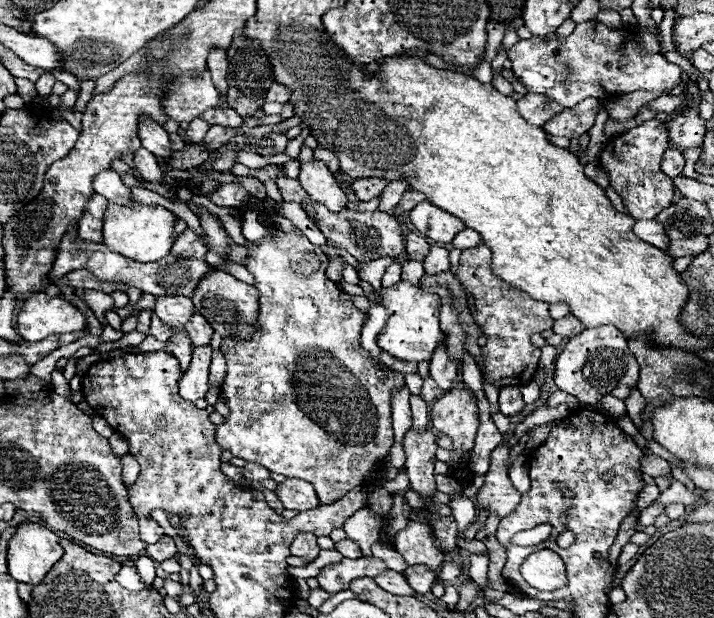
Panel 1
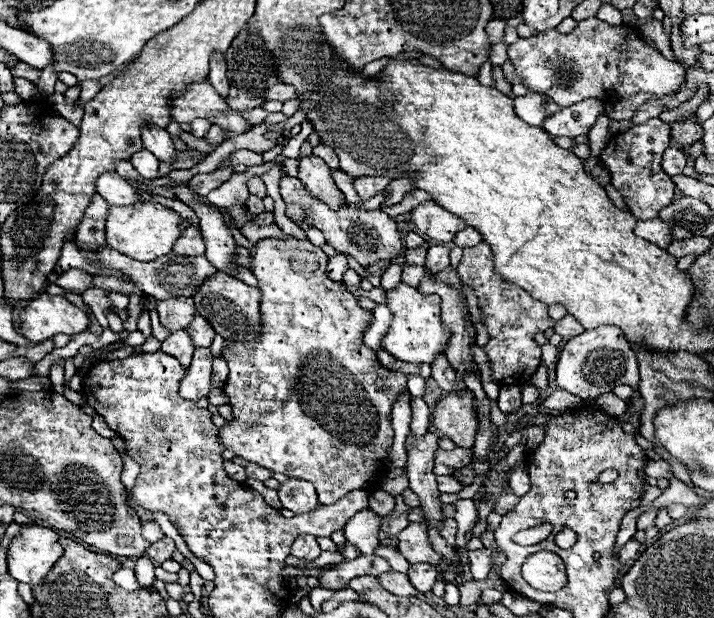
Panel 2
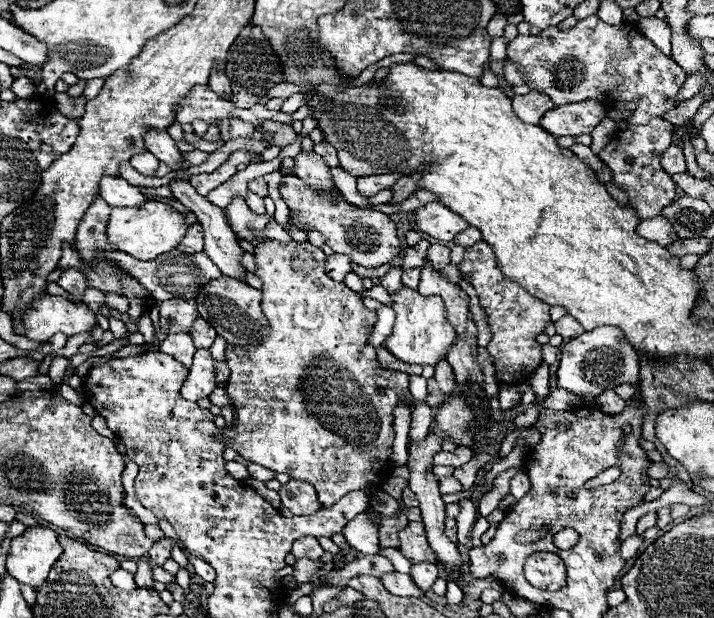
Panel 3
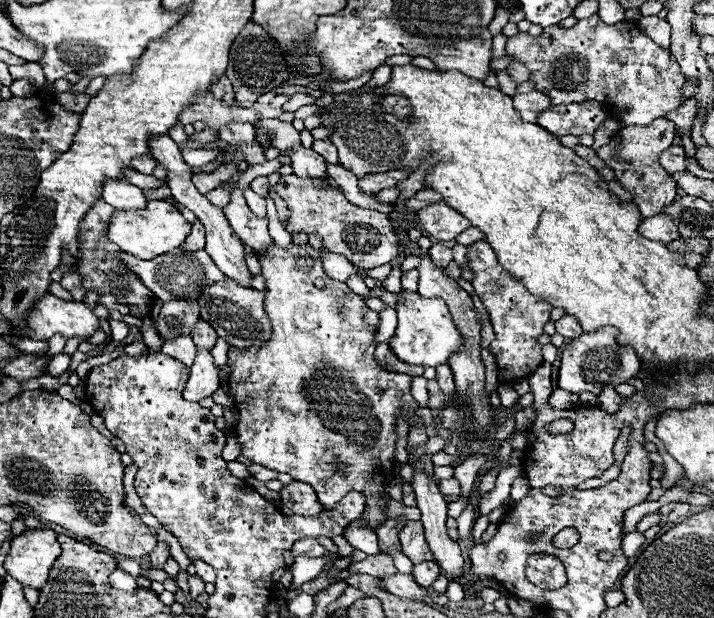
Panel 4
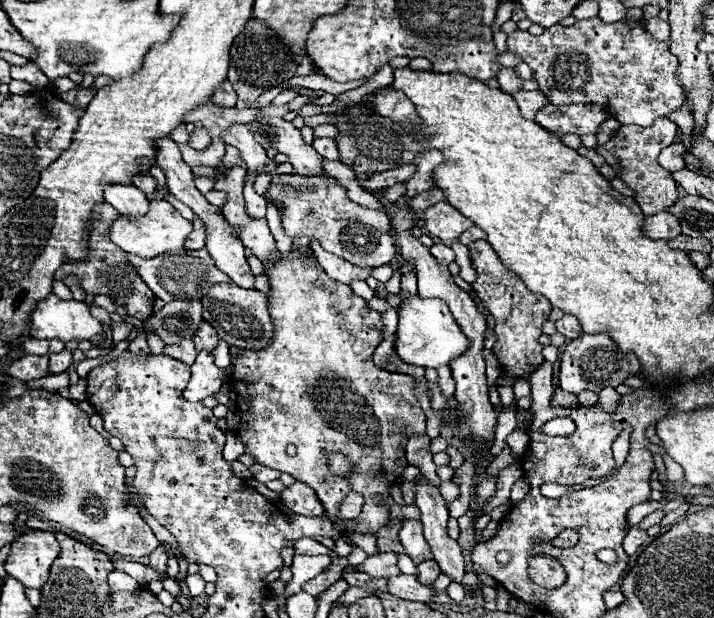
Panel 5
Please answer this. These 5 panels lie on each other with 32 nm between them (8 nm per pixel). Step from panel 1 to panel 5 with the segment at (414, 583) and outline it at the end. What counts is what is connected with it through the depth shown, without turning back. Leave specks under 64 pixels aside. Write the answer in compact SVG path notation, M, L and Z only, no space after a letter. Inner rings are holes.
M426 560L426 562L418 564L418 580L422 584L432 584L440 574L442 574L442 570L440 570L438 562L434 562L434 560Z

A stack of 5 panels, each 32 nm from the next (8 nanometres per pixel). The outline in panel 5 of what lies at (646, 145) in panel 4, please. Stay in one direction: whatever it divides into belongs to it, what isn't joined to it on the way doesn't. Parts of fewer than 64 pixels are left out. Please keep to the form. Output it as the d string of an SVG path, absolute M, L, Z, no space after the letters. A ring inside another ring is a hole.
M656 118L656 122L648 128L642 126L620 126L618 132L604 144L596 146L596 152L616 170L616 176L624 180L636 194L636 202L640 204L646 216L654 216L666 208L670 208L678 200L678 188L672 180L670 172L658 164L658 154L662 148L670 146L676 138L678 126L668 118Z

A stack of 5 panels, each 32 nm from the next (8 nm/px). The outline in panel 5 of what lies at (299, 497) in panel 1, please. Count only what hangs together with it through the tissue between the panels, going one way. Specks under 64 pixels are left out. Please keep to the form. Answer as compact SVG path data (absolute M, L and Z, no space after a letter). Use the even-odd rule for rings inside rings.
M294 482L280 496L284 504L298 516L324 516L324 508L318 496L314 494L314 490L310 490L310 486L302 482Z

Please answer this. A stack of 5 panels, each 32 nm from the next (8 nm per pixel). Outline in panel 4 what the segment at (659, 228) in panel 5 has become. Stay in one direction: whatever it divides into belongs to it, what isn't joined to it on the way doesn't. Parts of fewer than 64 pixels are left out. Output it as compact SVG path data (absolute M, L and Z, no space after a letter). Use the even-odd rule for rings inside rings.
M662 212L662 214L656 214L656 216L644 218L644 222L640 224L640 234L644 238L660 240L660 242L668 244L674 238L678 238L678 228L676 228L676 222L672 220L672 216Z

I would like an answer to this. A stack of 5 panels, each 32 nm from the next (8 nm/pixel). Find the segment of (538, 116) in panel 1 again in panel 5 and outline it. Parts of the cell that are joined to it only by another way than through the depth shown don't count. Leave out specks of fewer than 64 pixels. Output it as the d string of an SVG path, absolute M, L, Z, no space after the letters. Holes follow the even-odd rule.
M518 90L512 96L514 96L514 100L516 100L516 104L518 104L518 108L520 108L520 112L522 112L522 116L526 120L534 120L536 112L542 110L542 106L548 104L546 98L542 98L542 92L540 90L532 90L532 92Z

